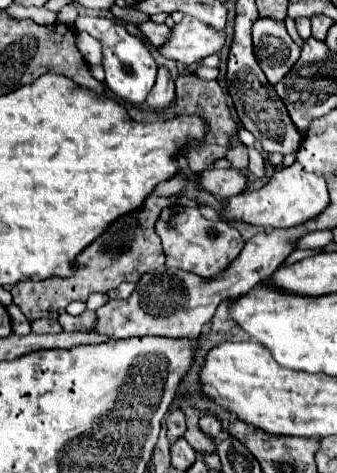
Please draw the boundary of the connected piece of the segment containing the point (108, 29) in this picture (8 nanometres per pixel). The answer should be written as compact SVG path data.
M79 16L75 20L75 26L89 32L93 38L97 38L101 42L103 48L103 70L105 70L105 82L109 86L109 90L125 100L125 102L133 102L133 104L143 104L149 90L155 84L155 76L157 76L157 64L147 48L147 44L137 38L131 36L121 24L109 20L109 18L89 18L89 16Z

